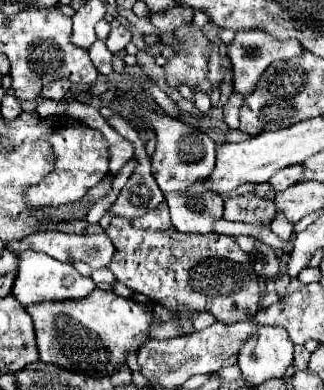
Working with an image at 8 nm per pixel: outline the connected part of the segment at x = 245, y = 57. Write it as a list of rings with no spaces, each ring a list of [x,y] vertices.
[[[240,30],[240,32],[236,32],[234,42],[228,44],[228,58],[230,58],[232,68],[234,68],[234,90],[240,92],[242,96],[248,96],[254,90],[260,74],[274,60],[288,60],[288,58],[294,58],[300,52],[304,52],[300,42],[272,38],[272,34],[268,34],[266,30]]]

